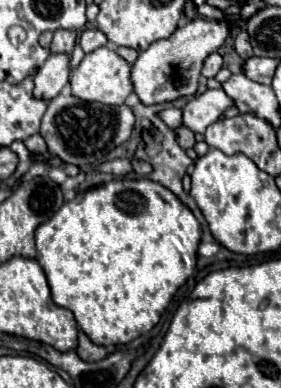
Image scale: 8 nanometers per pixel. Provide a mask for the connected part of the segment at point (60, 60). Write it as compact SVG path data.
M50 54L48 60L40 66L36 78L34 78L34 92L40 98L52 100L60 94L60 90L70 80L70 56L68 54Z

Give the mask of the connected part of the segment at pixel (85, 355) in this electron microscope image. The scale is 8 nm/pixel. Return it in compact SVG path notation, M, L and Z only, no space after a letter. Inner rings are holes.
M78 332L78 348L76 354L84 360L84 362L96 362L102 360L108 352L104 346L98 346L94 342L90 342L90 338L84 332Z

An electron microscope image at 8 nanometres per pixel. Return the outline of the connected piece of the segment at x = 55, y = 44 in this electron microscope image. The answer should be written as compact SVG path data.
M54 30L54 40L52 40L52 46L50 46L50 52L72 52L76 44L76 32L74 30Z

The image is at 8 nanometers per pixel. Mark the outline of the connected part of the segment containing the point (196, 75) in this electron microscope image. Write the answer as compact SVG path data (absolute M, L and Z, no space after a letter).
M194 18L178 26L170 38L150 44L150 48L140 52L138 60L132 64L132 84L138 98L150 106L150 104L172 102L182 96L194 96L198 90L204 56L216 52L230 36L232 28L234 24L230 20Z

